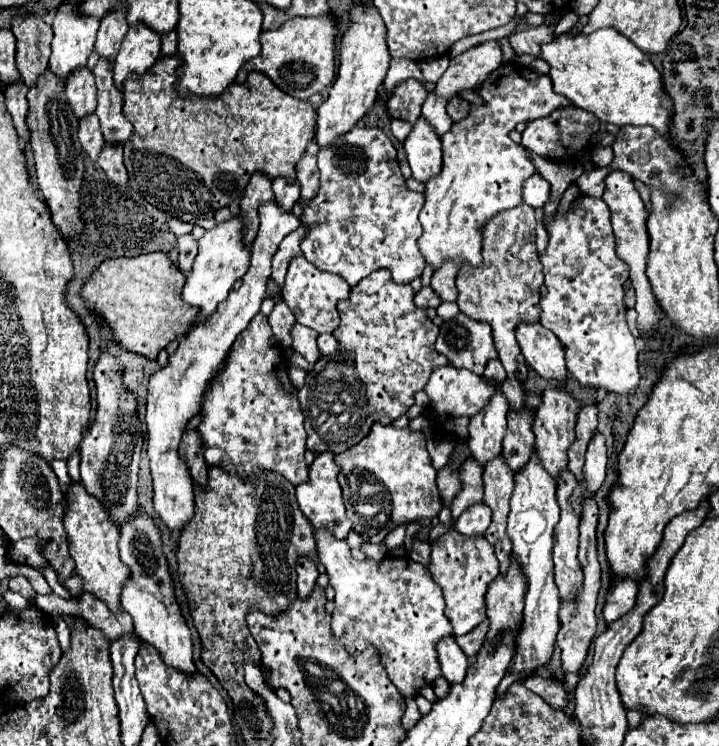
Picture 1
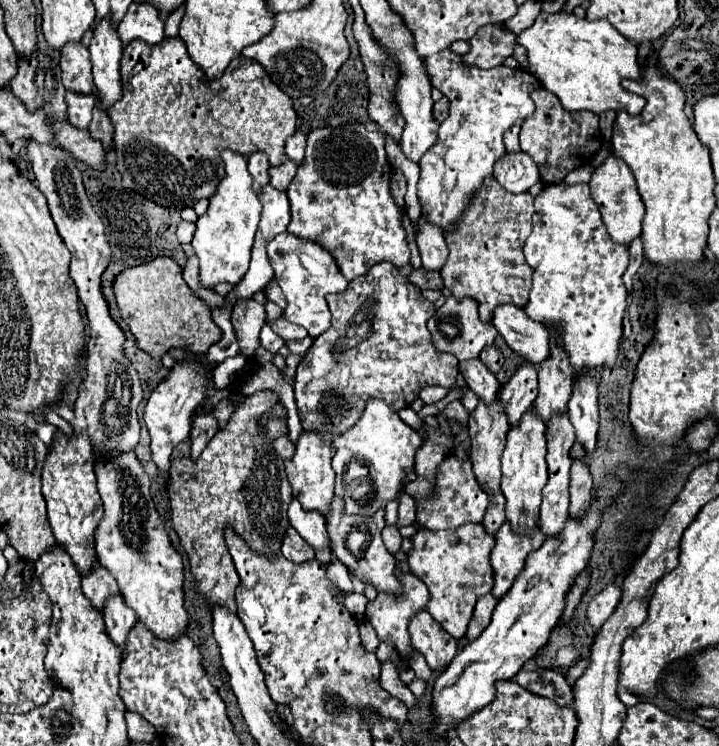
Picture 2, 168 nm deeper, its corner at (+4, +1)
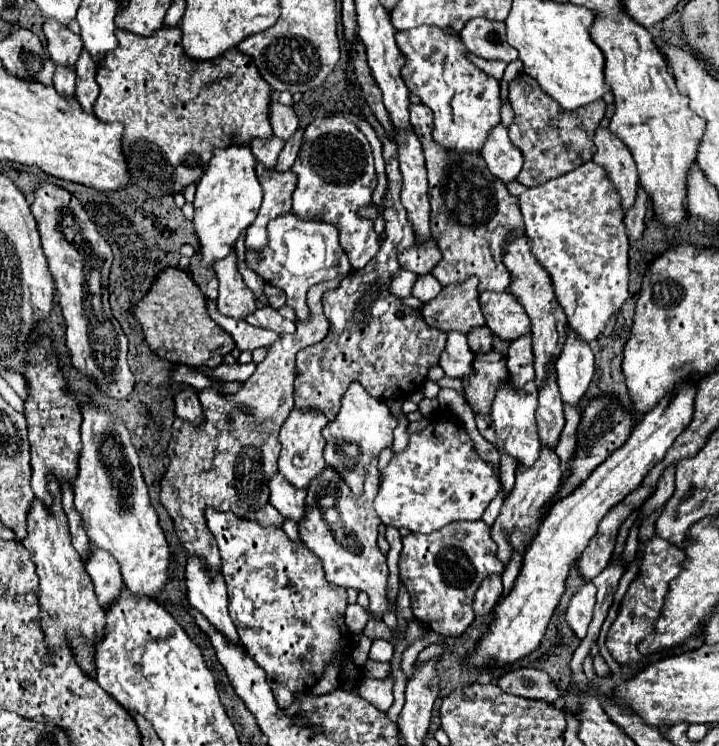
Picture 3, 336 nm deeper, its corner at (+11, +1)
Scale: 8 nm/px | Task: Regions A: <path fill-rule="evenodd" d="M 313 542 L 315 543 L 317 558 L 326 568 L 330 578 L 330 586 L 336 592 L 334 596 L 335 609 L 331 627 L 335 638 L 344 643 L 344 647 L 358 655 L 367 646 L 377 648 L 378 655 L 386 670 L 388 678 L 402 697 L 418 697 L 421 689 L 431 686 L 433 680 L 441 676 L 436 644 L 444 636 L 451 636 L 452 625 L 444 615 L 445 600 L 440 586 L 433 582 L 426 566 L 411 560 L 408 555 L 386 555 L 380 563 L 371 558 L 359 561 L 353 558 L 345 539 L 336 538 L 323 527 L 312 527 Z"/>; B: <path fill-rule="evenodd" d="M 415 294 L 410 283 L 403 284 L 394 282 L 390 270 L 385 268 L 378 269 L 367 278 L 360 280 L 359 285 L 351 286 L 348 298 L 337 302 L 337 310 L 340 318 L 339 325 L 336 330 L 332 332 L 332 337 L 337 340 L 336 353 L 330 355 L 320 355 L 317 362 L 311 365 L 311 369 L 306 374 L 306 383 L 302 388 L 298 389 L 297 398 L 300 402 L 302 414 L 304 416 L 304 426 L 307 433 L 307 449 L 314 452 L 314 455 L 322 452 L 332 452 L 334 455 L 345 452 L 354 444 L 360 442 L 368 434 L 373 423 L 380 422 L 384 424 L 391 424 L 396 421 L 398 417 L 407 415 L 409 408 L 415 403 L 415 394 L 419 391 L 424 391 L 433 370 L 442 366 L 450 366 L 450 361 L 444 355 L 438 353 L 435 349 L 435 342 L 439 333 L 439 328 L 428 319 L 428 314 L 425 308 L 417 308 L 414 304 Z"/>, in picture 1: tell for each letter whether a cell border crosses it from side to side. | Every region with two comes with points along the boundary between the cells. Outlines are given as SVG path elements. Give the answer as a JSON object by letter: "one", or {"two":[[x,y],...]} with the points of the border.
{"A":"one","B":"one"}

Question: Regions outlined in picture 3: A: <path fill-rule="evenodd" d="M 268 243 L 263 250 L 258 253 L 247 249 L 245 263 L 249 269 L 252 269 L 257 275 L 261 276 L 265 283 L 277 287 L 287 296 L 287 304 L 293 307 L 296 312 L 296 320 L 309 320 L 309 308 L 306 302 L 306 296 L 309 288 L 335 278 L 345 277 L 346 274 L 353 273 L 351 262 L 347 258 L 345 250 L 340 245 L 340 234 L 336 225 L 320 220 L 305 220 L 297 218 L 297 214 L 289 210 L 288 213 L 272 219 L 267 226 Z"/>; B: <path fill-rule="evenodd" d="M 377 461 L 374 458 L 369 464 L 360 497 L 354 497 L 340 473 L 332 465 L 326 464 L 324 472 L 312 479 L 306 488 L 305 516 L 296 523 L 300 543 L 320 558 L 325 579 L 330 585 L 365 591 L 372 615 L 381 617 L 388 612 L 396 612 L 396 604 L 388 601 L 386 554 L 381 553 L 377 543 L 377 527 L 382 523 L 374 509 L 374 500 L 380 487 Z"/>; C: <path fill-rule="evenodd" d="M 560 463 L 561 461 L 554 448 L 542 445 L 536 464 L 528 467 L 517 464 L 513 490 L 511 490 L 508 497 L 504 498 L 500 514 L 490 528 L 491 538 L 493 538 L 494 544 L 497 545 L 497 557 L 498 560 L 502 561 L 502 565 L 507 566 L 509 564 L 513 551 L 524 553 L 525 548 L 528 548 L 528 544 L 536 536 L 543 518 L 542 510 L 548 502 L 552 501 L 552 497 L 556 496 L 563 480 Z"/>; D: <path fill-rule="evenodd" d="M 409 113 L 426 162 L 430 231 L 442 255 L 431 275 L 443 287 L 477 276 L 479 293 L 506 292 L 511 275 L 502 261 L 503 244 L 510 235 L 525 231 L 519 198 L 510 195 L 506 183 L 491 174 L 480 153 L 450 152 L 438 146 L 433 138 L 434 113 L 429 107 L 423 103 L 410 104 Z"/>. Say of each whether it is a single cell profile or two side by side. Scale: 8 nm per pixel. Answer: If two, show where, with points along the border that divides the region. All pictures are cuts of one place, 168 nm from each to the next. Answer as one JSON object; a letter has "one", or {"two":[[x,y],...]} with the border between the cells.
{"A":"one","B":"one","C":"one","D":"one"}

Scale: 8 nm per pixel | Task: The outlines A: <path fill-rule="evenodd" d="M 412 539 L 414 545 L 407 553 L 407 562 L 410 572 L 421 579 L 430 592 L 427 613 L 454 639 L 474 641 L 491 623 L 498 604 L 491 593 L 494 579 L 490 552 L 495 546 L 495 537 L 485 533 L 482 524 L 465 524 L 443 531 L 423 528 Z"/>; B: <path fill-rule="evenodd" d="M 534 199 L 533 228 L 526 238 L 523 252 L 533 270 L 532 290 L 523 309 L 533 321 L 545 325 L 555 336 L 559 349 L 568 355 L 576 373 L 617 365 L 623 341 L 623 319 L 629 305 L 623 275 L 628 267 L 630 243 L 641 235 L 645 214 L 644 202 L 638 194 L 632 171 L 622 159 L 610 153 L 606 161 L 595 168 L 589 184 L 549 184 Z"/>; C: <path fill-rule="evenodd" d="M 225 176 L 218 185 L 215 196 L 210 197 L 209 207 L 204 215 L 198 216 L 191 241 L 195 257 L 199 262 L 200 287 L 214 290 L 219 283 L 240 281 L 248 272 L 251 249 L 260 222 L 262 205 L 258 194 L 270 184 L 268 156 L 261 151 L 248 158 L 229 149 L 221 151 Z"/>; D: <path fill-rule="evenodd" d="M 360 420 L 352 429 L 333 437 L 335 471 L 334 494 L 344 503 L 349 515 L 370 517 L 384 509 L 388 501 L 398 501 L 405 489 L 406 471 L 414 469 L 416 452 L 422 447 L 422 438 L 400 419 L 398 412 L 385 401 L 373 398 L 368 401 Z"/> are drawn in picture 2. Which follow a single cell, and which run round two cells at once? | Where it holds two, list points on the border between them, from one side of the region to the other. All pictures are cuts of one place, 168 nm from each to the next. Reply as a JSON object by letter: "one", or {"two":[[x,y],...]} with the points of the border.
{"A":{"two":[[490,592],[484,594],[475,603],[471,619],[464,633],[465,637]]},"B":{"two":[[589,184],[591,196],[598,207],[609,238],[617,244],[623,244],[628,247]]},"C":{"two":[[247,158],[246,166],[252,180],[251,188],[257,194]]},"D":"one"}

